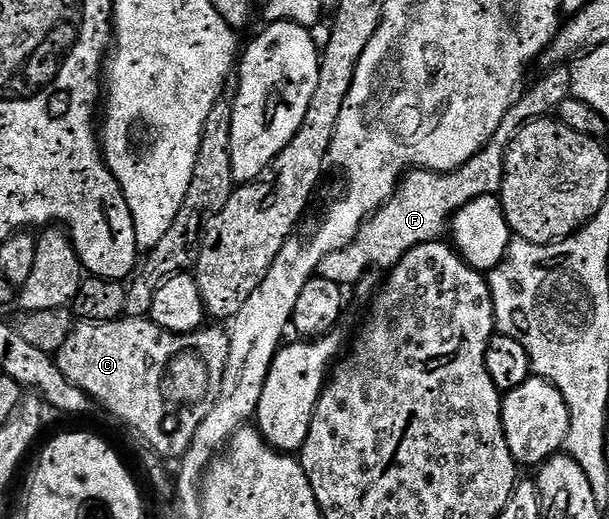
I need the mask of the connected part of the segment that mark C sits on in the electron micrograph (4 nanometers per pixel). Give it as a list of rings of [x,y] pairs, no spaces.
[[[124,317],[100,324],[77,324],[54,360],[74,387],[86,391],[97,406],[109,409],[118,420],[125,421],[154,452],[179,459],[190,447],[202,419],[216,406],[229,355],[230,339],[225,330],[205,327],[193,333],[171,333],[150,319]]]

